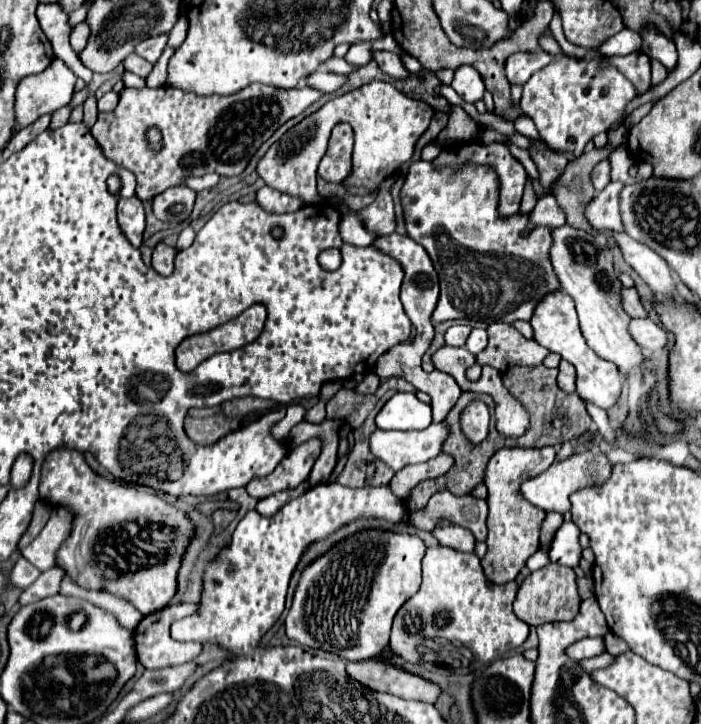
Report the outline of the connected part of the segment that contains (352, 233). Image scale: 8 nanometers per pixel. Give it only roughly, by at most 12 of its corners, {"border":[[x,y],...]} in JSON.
{"border":[[358,214],[342,218],[342,238],[370,246],[378,234],[368,232]]}

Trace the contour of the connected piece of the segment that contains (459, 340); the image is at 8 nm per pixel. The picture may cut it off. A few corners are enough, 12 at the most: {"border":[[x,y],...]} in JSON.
{"border":[[452,326],[444,336],[450,346],[464,346],[472,326]]}

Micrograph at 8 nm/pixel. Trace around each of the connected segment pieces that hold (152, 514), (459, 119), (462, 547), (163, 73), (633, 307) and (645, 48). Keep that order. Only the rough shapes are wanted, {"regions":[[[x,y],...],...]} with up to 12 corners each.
{"regions":[[[46,456],[76,514],[58,566],[144,616],[176,596],[196,526],[150,487]],[[460,108],[450,112],[438,142],[470,142],[476,122]],[[462,526],[434,528],[442,546],[474,552],[476,538]],[[166,47],[146,77],[146,86],[165,85],[175,49]],[[636,288],[622,292],[624,310],[632,318],[646,318]],[[654,26],[640,32],[642,52],[672,72],[678,62],[674,42]]]}

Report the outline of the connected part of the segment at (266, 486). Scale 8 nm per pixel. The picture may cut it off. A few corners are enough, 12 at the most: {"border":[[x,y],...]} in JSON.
{"border":[[314,438],[288,456],[268,476],[246,486],[254,498],[296,488],[310,476],[322,450]]}

